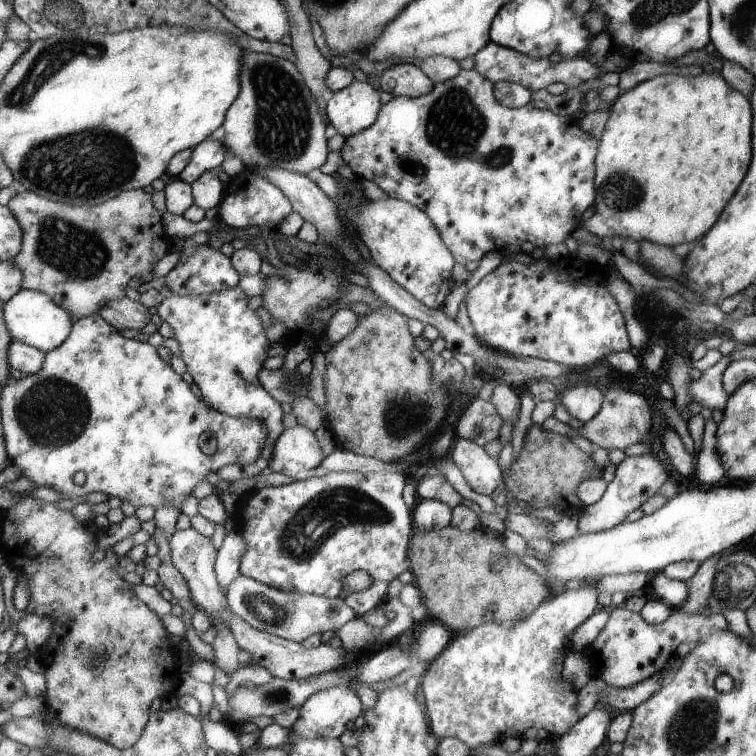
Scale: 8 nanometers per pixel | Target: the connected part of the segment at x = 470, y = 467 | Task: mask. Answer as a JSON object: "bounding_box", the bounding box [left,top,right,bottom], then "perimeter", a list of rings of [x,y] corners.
{"bounding_box":[450,436,503,496],"perimeter":[[[455,436],[450,457],[459,465],[466,482],[474,492],[490,496],[498,486],[503,486],[497,458],[489,456],[484,447]]]}

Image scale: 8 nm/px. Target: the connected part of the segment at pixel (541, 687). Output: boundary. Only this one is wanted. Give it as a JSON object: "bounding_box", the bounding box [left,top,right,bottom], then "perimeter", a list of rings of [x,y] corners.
{"bounding_box":[421,577,601,750],"perimeter":[[[592,577],[588,580],[584,580],[585,583],[583,586],[560,593],[560,596],[552,597],[548,602],[544,602],[543,605],[540,605],[530,617],[525,618],[523,621],[518,621],[515,624],[487,622],[478,625],[476,628],[465,630],[461,633],[455,633],[451,644],[448,645],[434,661],[427,665],[427,669],[423,673],[424,678],[422,678],[421,684],[422,692],[424,692],[424,696],[426,696],[426,716],[429,722],[430,734],[436,736],[438,741],[442,740],[444,737],[459,738],[474,750],[477,746],[486,744],[486,742],[493,742],[493,744],[502,743],[508,736],[514,736],[522,740],[535,738],[540,742],[548,739],[554,740],[558,737],[562,737],[564,733],[570,732],[576,722],[580,720],[578,716],[576,716],[576,695],[578,691],[563,677],[562,670],[560,670],[561,677],[558,686],[552,680],[552,677],[555,676],[555,672],[558,671],[556,664],[562,664],[562,650],[566,650],[566,648],[570,646],[570,638],[572,638],[572,634],[576,632],[576,628],[597,612],[596,606],[598,606],[598,602],[596,602],[596,596],[598,596],[598,591],[596,591],[596,586],[598,586],[598,582],[600,582],[601,579],[600,577]]]}

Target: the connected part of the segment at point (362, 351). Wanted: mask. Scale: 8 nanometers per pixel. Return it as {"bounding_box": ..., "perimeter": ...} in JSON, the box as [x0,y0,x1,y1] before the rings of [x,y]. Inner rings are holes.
{"bounding_box":[325,303,448,462],"perimeter":[[[386,303],[380,308],[372,306],[372,310],[372,314],[367,316],[360,315],[357,328],[341,341],[334,343],[329,351],[325,351],[327,400],[325,426],[334,439],[336,449],[346,449],[359,455],[377,458],[382,462],[397,462],[400,458],[404,458],[413,450],[416,450],[430,434],[434,434],[440,428],[440,422],[444,420],[444,416],[448,412],[448,392],[446,392],[443,382],[440,385],[434,386],[434,382],[430,380],[430,361],[422,352],[418,352],[414,348],[414,336],[410,336],[410,332],[408,332],[408,317]]]}

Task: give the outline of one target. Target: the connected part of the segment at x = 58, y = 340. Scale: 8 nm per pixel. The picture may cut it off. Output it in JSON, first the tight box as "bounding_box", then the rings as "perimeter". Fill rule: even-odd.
{"bounding_box":[5,289,75,353],"perimeter":[[[22,289],[14,298],[5,302],[5,317],[13,338],[45,350],[47,353],[62,346],[75,329],[74,315],[64,308],[51,294],[34,289]]]}

